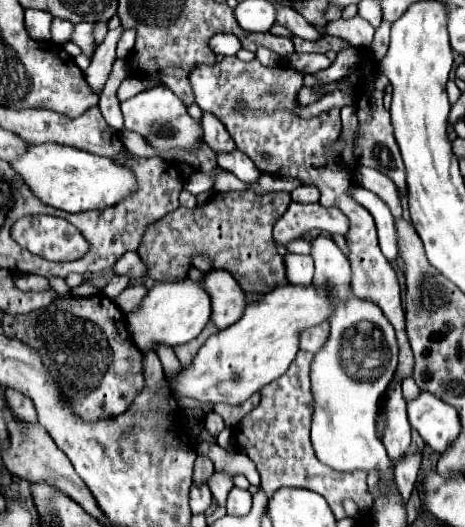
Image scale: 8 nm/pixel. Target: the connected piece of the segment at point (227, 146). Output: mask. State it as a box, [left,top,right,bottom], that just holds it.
[202,111,236,153]

